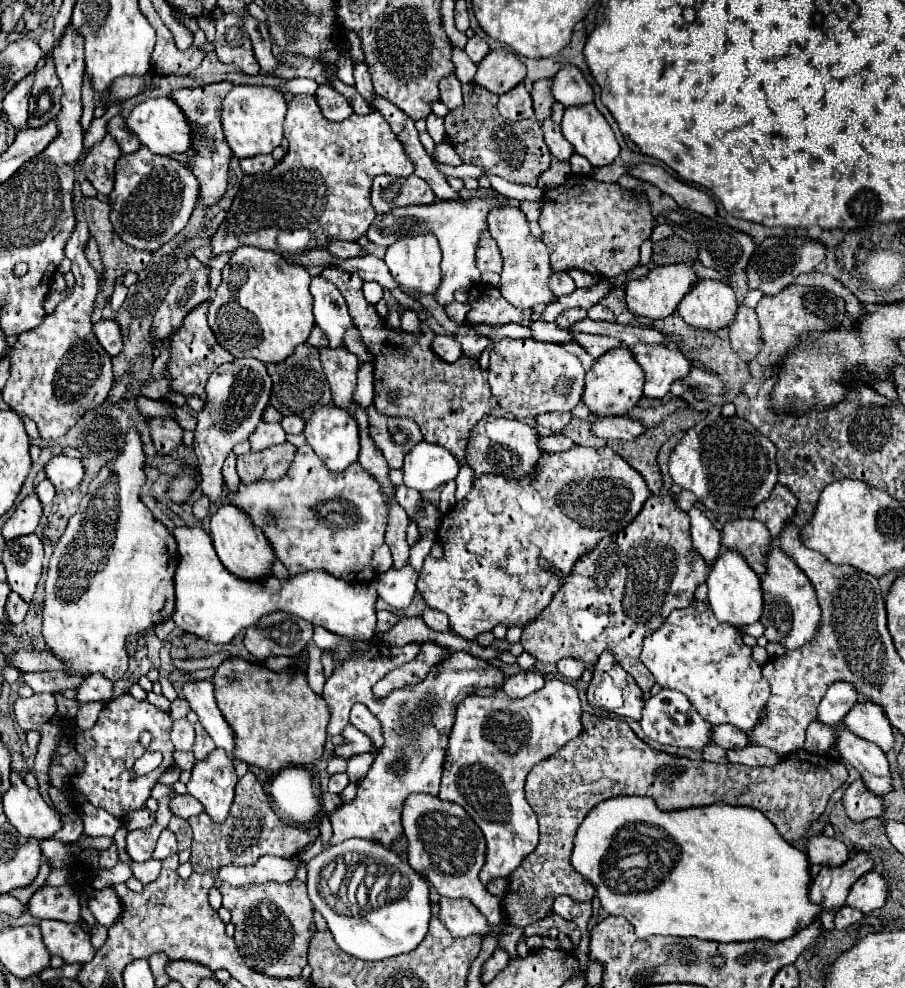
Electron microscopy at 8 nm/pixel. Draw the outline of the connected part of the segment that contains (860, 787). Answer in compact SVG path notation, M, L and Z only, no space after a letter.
M856 779L854 783L846 787L842 803L844 803L848 817L856 823L862 823L872 817L880 817L884 813L884 799L876 795L872 797L872 793L864 787L862 779Z

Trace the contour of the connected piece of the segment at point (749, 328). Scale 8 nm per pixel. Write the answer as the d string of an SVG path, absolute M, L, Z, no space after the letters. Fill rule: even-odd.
M744 303L738 307L738 315L730 325L730 345L736 351L744 351L748 359L754 359L760 351L760 325L754 309Z

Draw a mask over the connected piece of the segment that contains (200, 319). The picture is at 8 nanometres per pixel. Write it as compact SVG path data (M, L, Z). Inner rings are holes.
M210 301L200 303L196 309L192 309L192 313L188 313L188 317L184 317L180 329L176 329L176 333L172 333L168 337L170 341L170 359L166 363L166 375L172 377L170 381L170 389L180 393L180 395L196 395L202 401L206 401L204 393L206 393L206 381L208 377L214 373L214 369L226 361L234 361L234 357L218 345L208 321L206 321L206 313L208 313L208 305Z

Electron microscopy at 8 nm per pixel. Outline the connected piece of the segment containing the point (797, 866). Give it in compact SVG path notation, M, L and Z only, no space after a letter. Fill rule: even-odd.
M614 797L614 799L608 799L608 801L602 801L602 803L598 803L588 815L586 815L586 819L582 821L582 825L578 827L578 833L576 833L576 839L574 839L574 849L572 849L572 857L570 857L570 861L572 861L572 867L586 879L586 881L590 881L592 885L594 885L594 889L596 889L596 895L598 895L598 899L600 899L600 903L602 903L602 907L610 913L610 915L622 915L622 917L626 917L632 925L634 925L634 929L636 929L636 935L640 937L640 939L648 939L648 937L652 937L652 935L674 935L674 937L696 937L696 939L706 939L706 941L718 941L718 943L732 943L732 941L754 941L754 939L768 939L768 941L772 941L772 943L778 943L778 941L784 941L784 939L788 939L788 937L792 937L794 933L798 933L800 931L800 927L804 929L804 927L808 927L808 925L812 925L816 919L818 919L818 913L820 913L820 905L816 905L816 903L812 903L810 901L810 897L808 897L808 891L810 891L810 883L812 883L812 877L810 877L810 867L808 867L808 859L806 859L806 855L802 853L802 851L798 851L796 847L792 847L790 843L786 843L782 837L780 837L780 833L776 831L776 827L764 817L764 813L760 813L758 809L752 809L752 807L732 807L732 805L722 805L722 803L716 803L716 805L708 805L708 807L694 807L694 809L684 809L684 811L660 811L656 805L654 805L654 801L650 799L650 797ZM640 855L646 855L646 867L642 867L640 863L636 863L634 861L634 857L636 859L640 859ZM614 871L622 871L624 873L624 881L618 881L616 883L616 879L614 877L608 877L610 873L614 873Z

